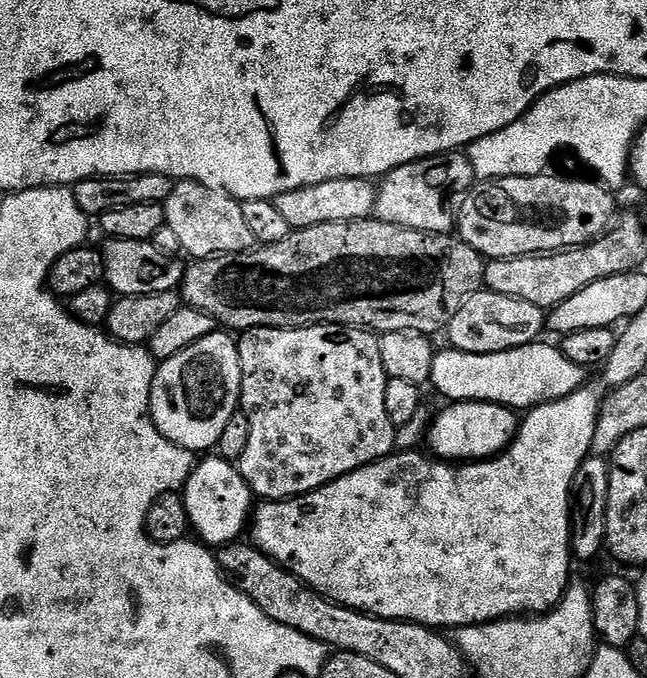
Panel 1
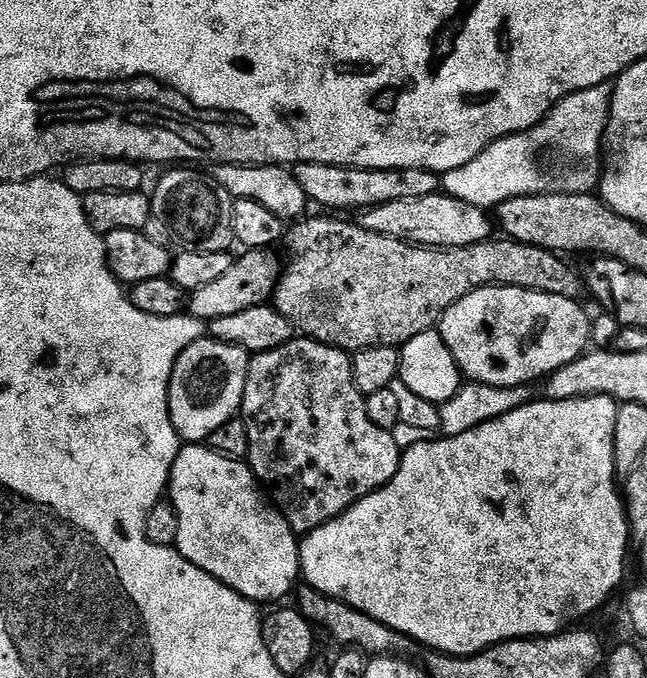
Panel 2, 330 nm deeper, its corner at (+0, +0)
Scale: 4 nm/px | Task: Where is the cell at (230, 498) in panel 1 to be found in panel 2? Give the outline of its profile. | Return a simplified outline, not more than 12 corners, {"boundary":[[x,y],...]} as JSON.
{"boundary":[[189,443],[166,492],[182,558],[260,606],[300,540],[245,461]]}

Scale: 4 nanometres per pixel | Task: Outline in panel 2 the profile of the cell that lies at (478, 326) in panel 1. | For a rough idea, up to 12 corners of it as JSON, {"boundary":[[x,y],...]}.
{"boundary":[[479,288],[438,331],[469,381],[531,385],[585,355],[582,305]]}

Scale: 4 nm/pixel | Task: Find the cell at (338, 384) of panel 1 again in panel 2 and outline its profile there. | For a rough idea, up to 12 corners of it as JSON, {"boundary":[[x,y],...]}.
{"boundary":[[352,356],[248,362],[246,463],[297,534],[378,490],[402,449]]}

